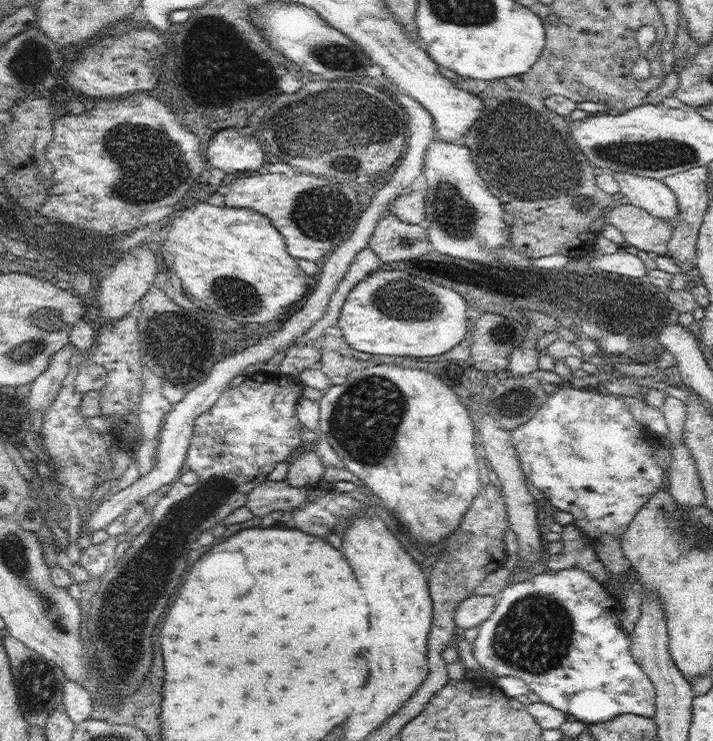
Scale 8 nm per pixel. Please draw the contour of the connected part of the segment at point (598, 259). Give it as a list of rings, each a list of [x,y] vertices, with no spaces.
[[[618,250],[613,255],[591,255],[592,260],[588,260],[590,266],[595,269],[602,269],[604,272],[611,272],[630,276],[632,278],[642,278],[647,276],[644,261],[637,255]]]

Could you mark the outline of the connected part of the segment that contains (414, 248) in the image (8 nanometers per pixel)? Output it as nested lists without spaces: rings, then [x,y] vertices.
[[[389,213],[378,221],[368,248],[382,263],[414,260],[431,249],[427,224],[408,224]]]

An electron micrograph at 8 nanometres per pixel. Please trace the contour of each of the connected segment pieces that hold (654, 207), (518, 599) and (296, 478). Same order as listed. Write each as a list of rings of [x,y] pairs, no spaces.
[[[620,171],[612,174],[620,186],[620,192],[633,205],[646,209],[660,219],[670,221],[672,228],[680,221],[676,195],[664,180]]]
[[[580,565],[542,572],[507,585],[471,644],[474,658],[482,668],[494,673],[496,679],[518,677],[542,702],[584,723],[606,722],[626,714],[653,719],[656,714],[654,685],[636,664],[630,652],[630,635],[620,627],[619,616],[624,610],[621,600],[610,598],[605,588]]]
[[[306,450],[292,458],[288,466],[287,481],[294,487],[315,486],[323,478],[324,471],[325,466],[318,452]]]

